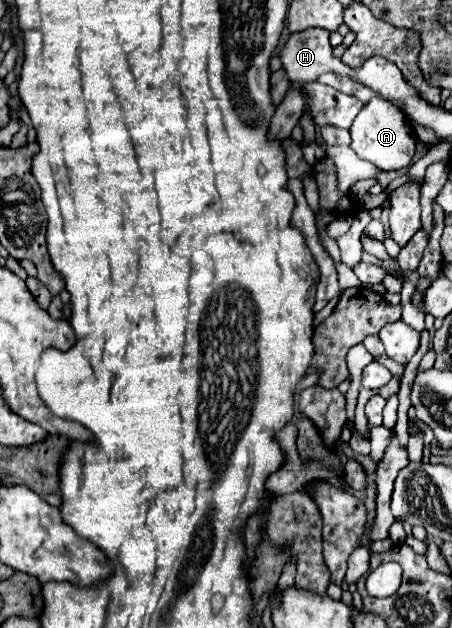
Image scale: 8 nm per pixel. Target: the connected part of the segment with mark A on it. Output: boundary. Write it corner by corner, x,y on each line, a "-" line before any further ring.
374,98
372,102
368,102
364,106
364,110
354,118
352,126
350,126
350,136
352,136
352,150
362,158
372,162
376,168
388,172
388,170
402,170
408,168
408,164
414,158
416,152
416,132
412,128
412,124
408,122
408,118
404,114
400,114
398,108
394,108
394,104
382,100
382,98

